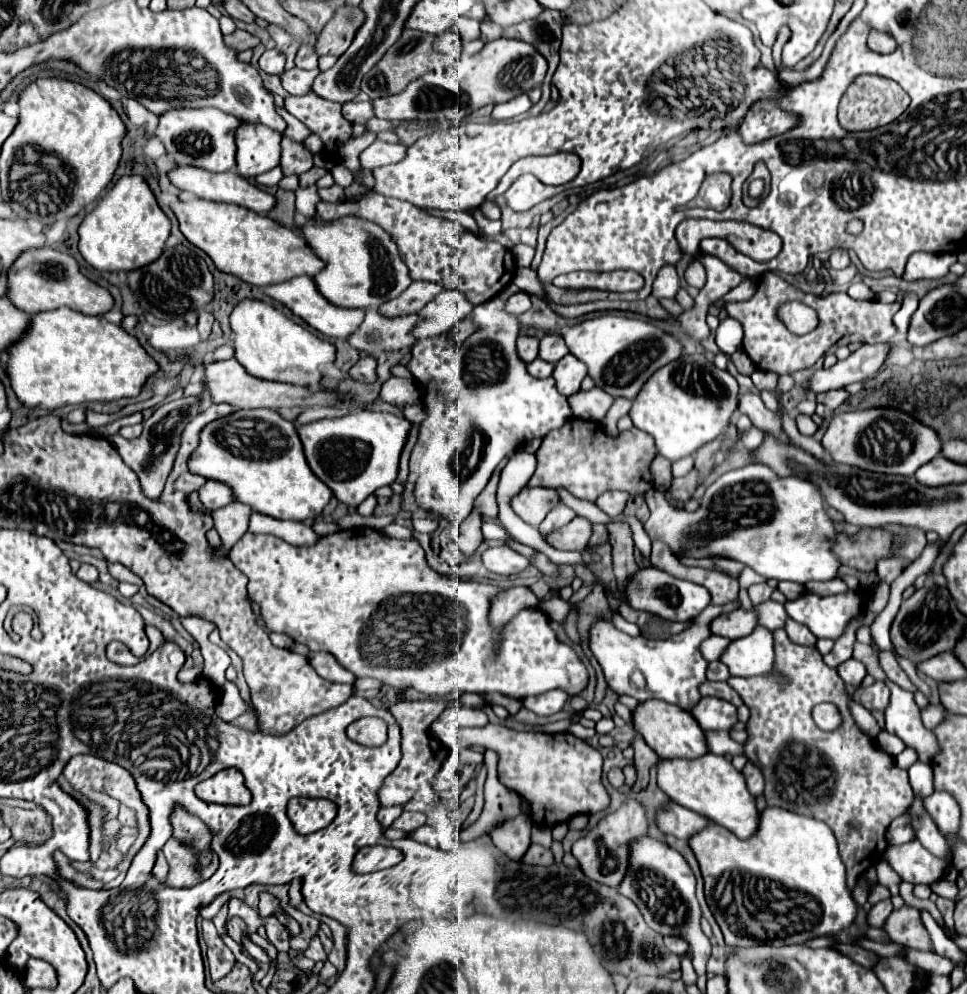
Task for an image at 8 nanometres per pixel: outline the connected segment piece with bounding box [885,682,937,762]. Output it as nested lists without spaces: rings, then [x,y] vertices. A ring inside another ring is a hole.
[[[889,682],[889,688],[891,700],[885,708],[885,730],[899,736],[907,746],[915,748],[919,760],[929,762],[933,750],[937,750],[937,740],[933,738],[933,732],[923,726],[921,712],[913,700],[913,694],[893,686],[893,682]]]

